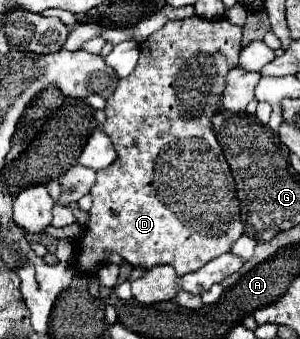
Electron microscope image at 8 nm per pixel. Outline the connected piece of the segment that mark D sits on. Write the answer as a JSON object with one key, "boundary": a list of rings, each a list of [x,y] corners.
{"boundary":[[[191,16],[187,20],[169,20],[161,30],[157,30],[155,34],[151,34],[143,44],[141,44],[141,58],[139,64],[135,68],[135,72],[123,80],[119,80],[115,92],[111,98],[107,98],[107,106],[105,106],[105,122],[101,126],[101,130],[111,138],[117,158],[111,166],[107,166],[105,170],[97,172],[97,182],[91,188],[91,196],[93,196],[93,206],[89,212],[89,224],[85,228],[85,232],[73,240],[73,268],[87,272],[87,274],[95,274],[99,272],[99,268],[103,268],[107,264],[107,254],[115,252],[119,256],[123,256],[125,262],[133,264],[133,266],[143,266],[143,268],[151,268],[157,264],[171,264],[175,268],[175,272],[179,276],[185,276],[189,272],[195,272],[199,268],[203,268],[209,260],[227,254],[231,250],[231,246],[235,244],[235,240],[243,234],[243,224],[239,218],[239,200],[237,200],[237,188],[235,188],[235,180],[231,176],[231,170],[223,158],[223,150],[219,146],[219,140],[215,136],[215,132],[211,130],[211,118],[219,112],[221,108],[221,96],[225,90],[225,76],[231,68],[235,68],[239,64],[239,52],[241,52],[241,28],[229,24],[225,18],[219,20],[207,20],[207,18],[199,18],[199,16]]]}

